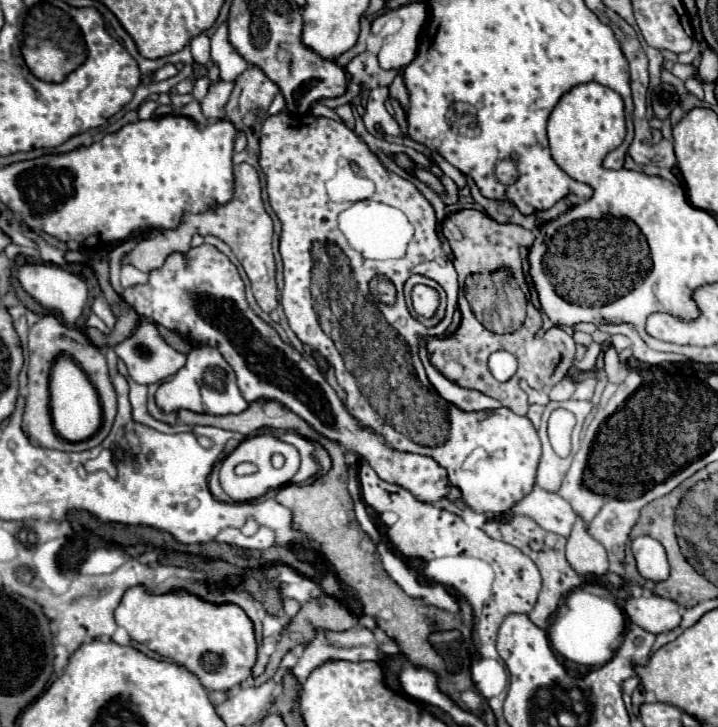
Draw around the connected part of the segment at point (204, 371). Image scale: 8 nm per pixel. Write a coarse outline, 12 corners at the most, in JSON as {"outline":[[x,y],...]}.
{"outline":[[211,345],[161,383],[165,413],[247,409],[233,369]]}

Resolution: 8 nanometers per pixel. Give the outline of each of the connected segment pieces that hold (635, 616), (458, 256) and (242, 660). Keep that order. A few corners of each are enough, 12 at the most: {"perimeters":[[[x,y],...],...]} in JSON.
{"perimeters":[[[657,595],[629,599],[627,617],[659,635],[681,623],[681,607]],[[477,209],[447,213],[441,231],[461,285],[469,273],[513,267],[535,235]],[[185,589],[123,595],[133,641],[227,691],[257,661],[235,603]]]}

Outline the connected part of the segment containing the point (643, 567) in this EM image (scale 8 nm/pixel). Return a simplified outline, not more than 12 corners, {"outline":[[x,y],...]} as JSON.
{"outline":[[653,537],[633,539],[637,569],[645,579],[665,581],[669,563]]}

